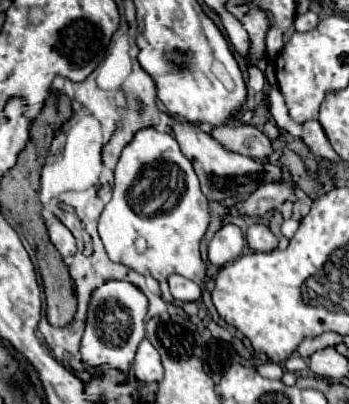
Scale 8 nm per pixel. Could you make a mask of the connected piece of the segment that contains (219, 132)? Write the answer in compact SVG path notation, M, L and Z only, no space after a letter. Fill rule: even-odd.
M224 124L224 126L216 126L210 134L228 150L250 156L250 158L264 160L274 154L272 142L254 126Z

